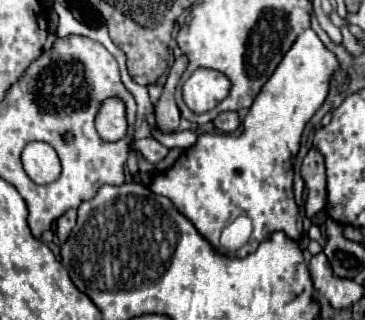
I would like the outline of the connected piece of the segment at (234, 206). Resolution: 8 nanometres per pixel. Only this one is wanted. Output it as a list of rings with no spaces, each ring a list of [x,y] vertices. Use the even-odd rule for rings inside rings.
[[[311,28],[305,30],[295,40],[291,50],[283,56],[281,64],[277,66],[273,76],[265,82],[259,96],[255,98],[249,114],[243,120],[245,132],[239,134],[239,136],[219,134],[219,132],[201,134],[197,138],[197,144],[191,146],[189,150],[185,150],[179,156],[179,160],[167,172],[161,172],[153,178],[153,182],[149,184],[149,190],[155,192],[155,194],[161,194],[161,196],[167,196],[173,202],[173,206],[183,216],[187,216],[193,222],[193,226],[219,252],[225,252],[219,244],[221,230],[225,228],[225,224],[231,218],[237,218],[237,216],[251,218],[253,228],[255,228],[255,236],[249,238],[249,242],[241,250],[237,250],[235,254],[253,252],[257,248],[257,244],[261,244],[275,230],[283,230],[289,238],[299,240],[301,232],[303,232],[303,220],[301,220],[299,208],[297,208],[295,198],[293,198],[293,160],[299,152],[303,128],[311,120],[311,116],[323,106],[323,102],[329,94],[329,80],[331,80],[331,76],[335,74],[337,68],[339,68],[337,56],[331,50],[325,48],[321,38]]]

